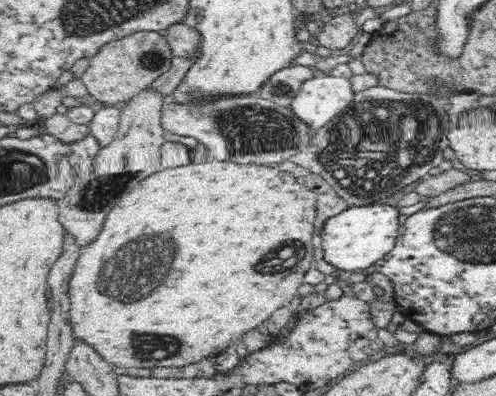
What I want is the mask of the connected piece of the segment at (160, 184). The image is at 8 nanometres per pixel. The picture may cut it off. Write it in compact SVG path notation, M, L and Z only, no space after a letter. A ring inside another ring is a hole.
M205 144L204 147L207 150L205 164L189 164L189 166L181 166L181 168L163 169L140 180L139 184L131 189L131 192L125 194L123 197L125 200L121 198L119 204L115 205L115 210L109 212L99 234L92 241L80 247L81 256L75 264L75 270L71 274L69 288L67 288L67 298L71 302L71 308L69 308L71 334L79 342L89 344L105 362L113 364L113 366L149 369L179 368L199 362L202 358L213 356L229 345L235 345L245 333L266 323L273 312L288 305L295 298L297 289L304 282L305 273L311 268L310 264L313 258L311 232L313 232L313 222L315 222L318 194L309 190L305 185L299 186L293 174L283 172L277 166L255 166L255 164L241 166L241 164L229 162L229 160L223 162L223 158L217 150L215 152L209 150ZM271 252L275 252L275 256L279 256L279 260L267 260L267 256L271 256Z

